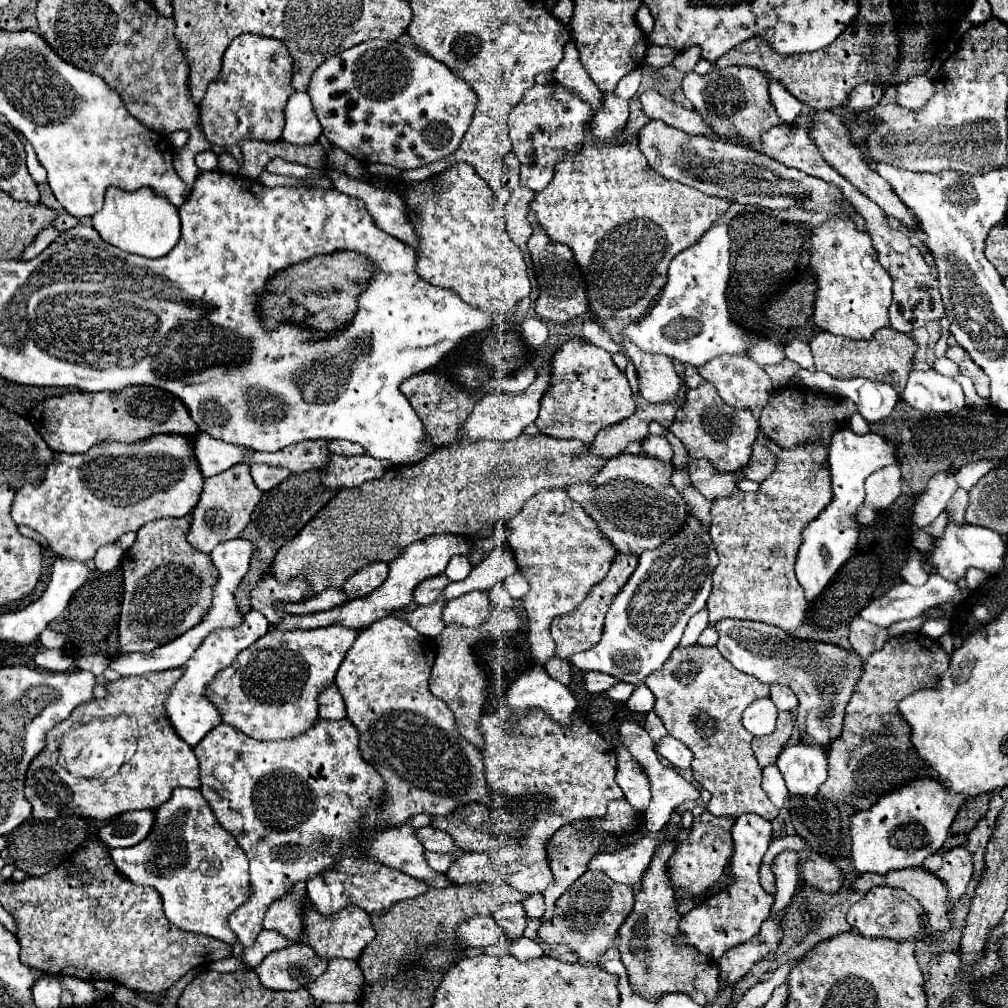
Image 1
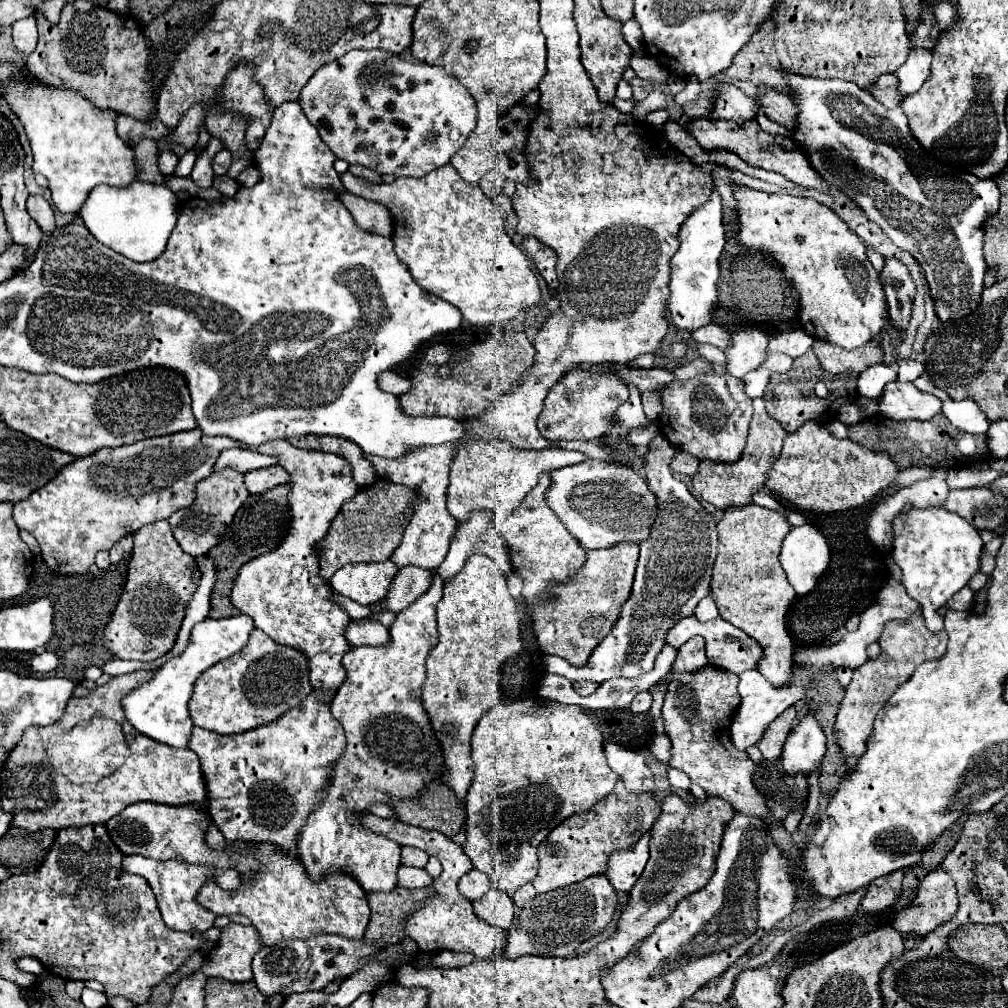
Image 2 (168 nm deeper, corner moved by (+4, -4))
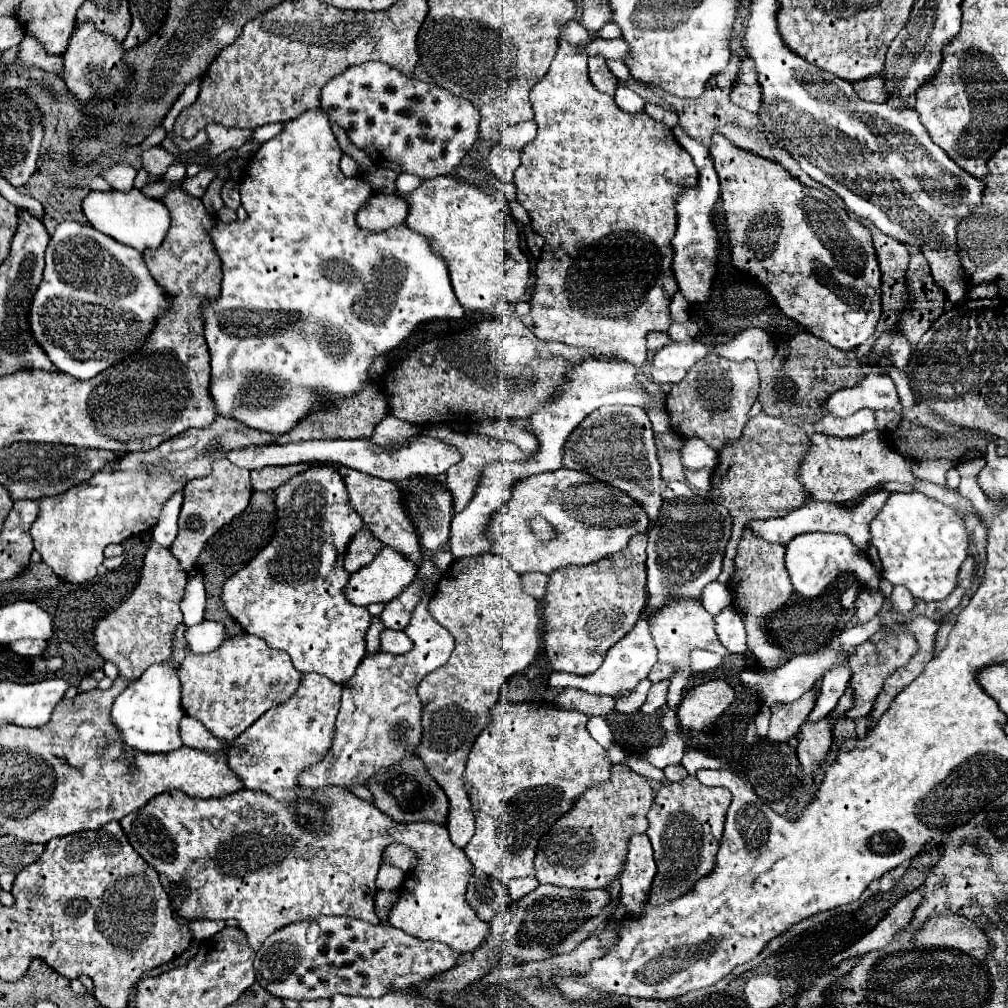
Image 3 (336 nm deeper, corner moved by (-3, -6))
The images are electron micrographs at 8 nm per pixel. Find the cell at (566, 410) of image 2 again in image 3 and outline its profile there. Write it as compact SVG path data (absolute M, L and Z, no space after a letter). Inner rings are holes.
M650 406L650 410L646 410L646 412L648 412L648 416L650 416L650 420L652 420L652 426L654 426L656 432L666 432L666 430L670 430L668 414L666 414L664 410L654 410L654 408Z

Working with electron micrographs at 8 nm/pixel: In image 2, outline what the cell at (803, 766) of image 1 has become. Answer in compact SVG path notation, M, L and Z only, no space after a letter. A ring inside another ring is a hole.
M813 710L807 712L805 718L789 732L781 762L787 774L809 774L815 770L825 756L825 734Z

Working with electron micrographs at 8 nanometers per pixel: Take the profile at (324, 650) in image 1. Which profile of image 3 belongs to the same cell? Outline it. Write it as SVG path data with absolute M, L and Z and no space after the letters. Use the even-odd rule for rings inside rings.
M242 634L228 638L216 652L206 656L188 656L180 666L182 708L188 716L200 720L214 736L234 740L250 728L266 710L288 702L302 682L302 674L290 662L286 652L272 650L264 638Z

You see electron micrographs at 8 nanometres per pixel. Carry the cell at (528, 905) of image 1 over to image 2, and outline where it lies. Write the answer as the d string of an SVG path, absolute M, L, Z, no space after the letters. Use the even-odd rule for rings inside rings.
M527 882L527 884L523 884L513 896L511 896L511 900L515 902L515 906L517 908L523 908L523 904L527 904L529 900L533 900L533 896L535 896L537 892L535 892L535 888L533 888L533 884L531 882Z

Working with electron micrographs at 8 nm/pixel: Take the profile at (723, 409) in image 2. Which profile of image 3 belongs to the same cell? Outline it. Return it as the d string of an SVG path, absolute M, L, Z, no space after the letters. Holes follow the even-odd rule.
M708 356L692 366L686 378L674 384L666 394L666 412L670 416L672 432L682 438L702 438L712 450L720 452L730 442L742 438L742 430L748 422L748 412L758 398L758 390L756 364L734 364L718 356Z

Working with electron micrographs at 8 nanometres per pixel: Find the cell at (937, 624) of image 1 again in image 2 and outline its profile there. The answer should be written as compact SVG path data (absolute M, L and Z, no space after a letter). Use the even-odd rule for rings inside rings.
M909 508L893 518L891 560L901 568L901 584L907 594L921 604L929 630L943 630L943 618L937 610L961 590L979 570L983 542L977 530L959 514L945 508Z

